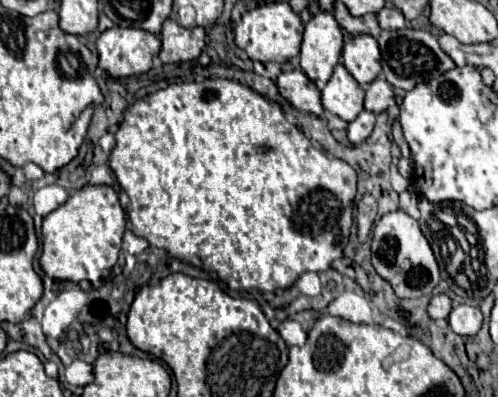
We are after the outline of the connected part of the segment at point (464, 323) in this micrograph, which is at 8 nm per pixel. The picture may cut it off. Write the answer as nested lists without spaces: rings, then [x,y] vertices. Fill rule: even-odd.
[[[456,305],[448,315],[448,325],[458,335],[476,335],[482,325],[482,313],[472,305]]]

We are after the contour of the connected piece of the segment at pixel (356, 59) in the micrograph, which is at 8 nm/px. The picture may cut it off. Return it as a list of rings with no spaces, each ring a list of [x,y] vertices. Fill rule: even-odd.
[[[356,35],[342,49],[342,63],[360,83],[372,83],[380,73],[380,49],[372,35]]]

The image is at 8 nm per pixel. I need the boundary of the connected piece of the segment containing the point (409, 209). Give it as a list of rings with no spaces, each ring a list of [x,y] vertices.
[[[402,191],[400,193],[400,209],[406,211],[410,217],[418,219],[420,217],[420,211],[418,211],[418,197],[410,191]]]

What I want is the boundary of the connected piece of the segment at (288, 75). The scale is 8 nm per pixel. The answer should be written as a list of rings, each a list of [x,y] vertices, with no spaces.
[[[286,71],[276,79],[280,95],[300,111],[308,111],[320,115],[324,111],[320,103],[318,87],[302,73],[302,71]]]

